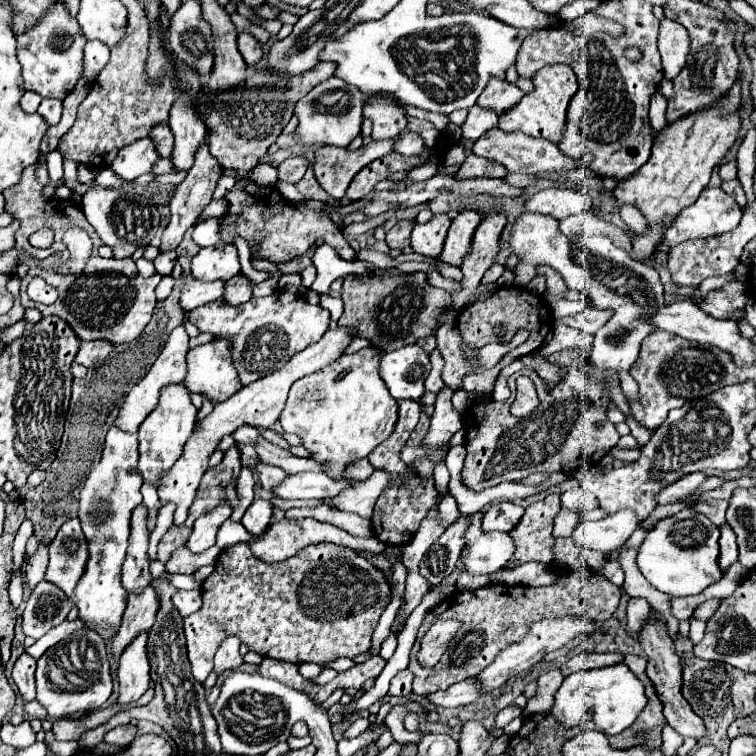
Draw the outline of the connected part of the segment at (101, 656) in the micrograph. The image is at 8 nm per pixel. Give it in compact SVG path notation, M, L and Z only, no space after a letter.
M85 628L77 630L69 640L61 640L59 644L51 646L37 660L35 680L37 700L47 710L51 720L73 712L93 712L101 708L113 692L113 678L103 638L97 632L91 632L91 628Z

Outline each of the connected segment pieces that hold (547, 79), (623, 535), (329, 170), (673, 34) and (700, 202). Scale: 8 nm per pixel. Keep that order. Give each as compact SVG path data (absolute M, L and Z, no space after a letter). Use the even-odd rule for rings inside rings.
M551 64L543 66L535 76L533 76L533 92L525 94L511 112L505 112L499 116L499 128L505 132L523 132L533 138L545 138L549 142L559 142L565 126L565 114L571 96L577 92L577 76L567 68L565 64Z
M619 510L597 522L579 520L573 532L573 542L579 548L599 550L609 556L611 550L625 544L625 540L633 534L635 528L639 528L637 514L633 510Z
M395 138L369 142L355 152L347 148L323 146L315 152L315 162L313 162L315 176L329 196L333 196L335 200L341 200L353 176L369 162L393 152L393 144L395 144Z
M669 18L661 20L657 46L663 58L663 70L667 78L673 80L681 72L689 52L689 44L691 44L691 38L687 36L687 30L679 22L673 22Z
M705 188L701 192L701 196L697 198L695 204L683 208L683 212L679 216L675 216L675 220L665 228L663 232L663 244L667 246L675 246L681 244L683 240L695 240L695 238L711 238L711 236L719 236L725 232L731 232L737 228L739 220L741 220L741 208L739 204L727 196L723 192L723 188Z

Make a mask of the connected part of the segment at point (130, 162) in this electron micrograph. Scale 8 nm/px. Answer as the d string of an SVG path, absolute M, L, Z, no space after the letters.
M145 136L135 140L129 146L123 146L117 158L111 162L111 168L125 180L135 180L141 174L151 174L155 164L161 160L155 142Z

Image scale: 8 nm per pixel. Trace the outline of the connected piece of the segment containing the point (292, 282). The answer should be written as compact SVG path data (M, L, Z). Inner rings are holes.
M299 273L283 275L278 284L280 290L287 290L294 294L300 294L302 288L302 278Z

